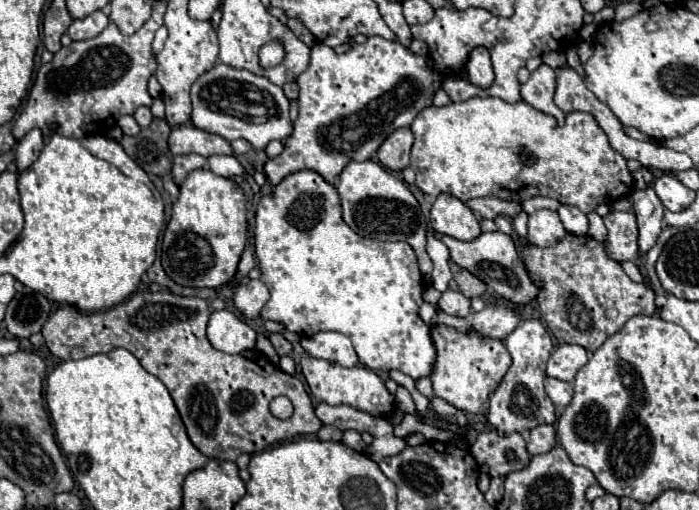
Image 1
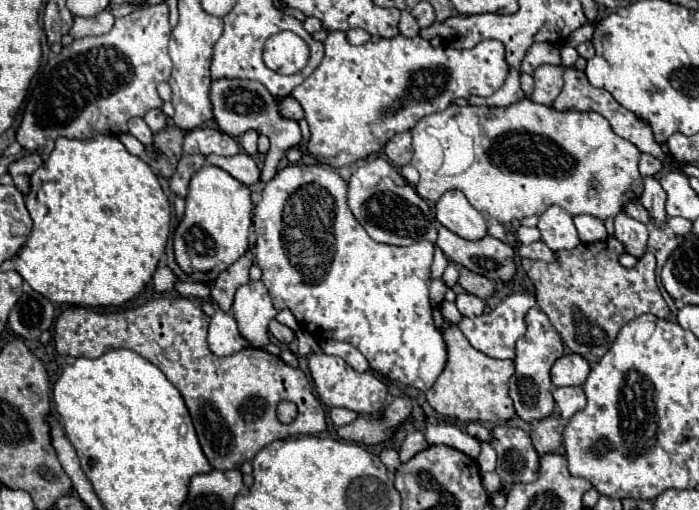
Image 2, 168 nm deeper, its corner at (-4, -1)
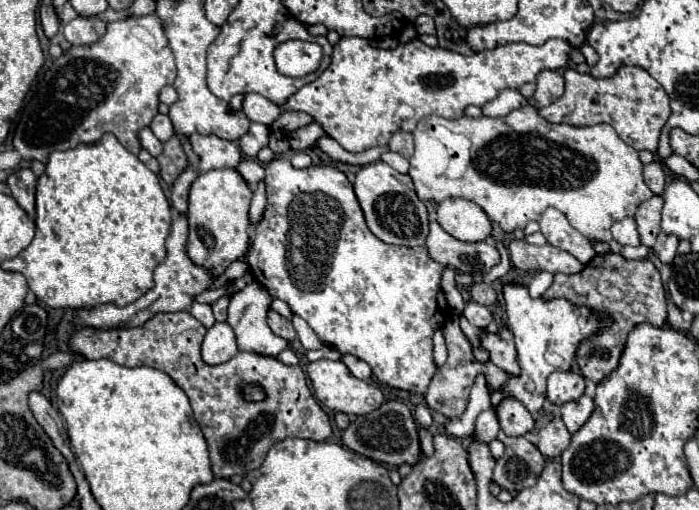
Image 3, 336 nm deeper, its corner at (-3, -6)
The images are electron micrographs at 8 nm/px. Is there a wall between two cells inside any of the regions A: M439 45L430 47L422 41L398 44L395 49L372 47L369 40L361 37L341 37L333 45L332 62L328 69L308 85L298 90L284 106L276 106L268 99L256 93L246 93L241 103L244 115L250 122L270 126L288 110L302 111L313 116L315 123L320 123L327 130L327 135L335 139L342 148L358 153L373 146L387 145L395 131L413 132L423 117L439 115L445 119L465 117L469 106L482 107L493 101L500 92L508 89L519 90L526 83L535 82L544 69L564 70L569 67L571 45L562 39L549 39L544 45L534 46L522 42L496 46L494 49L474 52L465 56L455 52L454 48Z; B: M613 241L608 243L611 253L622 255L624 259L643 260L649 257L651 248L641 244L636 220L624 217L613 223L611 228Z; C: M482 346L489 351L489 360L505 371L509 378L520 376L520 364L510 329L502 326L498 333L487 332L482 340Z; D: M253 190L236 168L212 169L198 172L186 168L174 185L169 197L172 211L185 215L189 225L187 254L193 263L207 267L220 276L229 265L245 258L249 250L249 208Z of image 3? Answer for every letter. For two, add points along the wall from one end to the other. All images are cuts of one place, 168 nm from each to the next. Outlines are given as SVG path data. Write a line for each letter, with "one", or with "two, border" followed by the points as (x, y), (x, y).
A: one
B: two, border (613, 240), (615, 239), (621, 244), (640, 244)
C: one
D: two, border (198, 172), (189, 186), (186, 215)

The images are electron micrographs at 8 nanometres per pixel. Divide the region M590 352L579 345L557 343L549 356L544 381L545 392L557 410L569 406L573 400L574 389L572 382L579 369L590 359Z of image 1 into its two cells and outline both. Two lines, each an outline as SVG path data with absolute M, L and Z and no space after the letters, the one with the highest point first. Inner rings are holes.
M557 343L549 356L546 375L559 381L572 383L581 367L585 366L590 359L590 352L579 345Z
M548 377L544 381L545 392L551 399L557 410L562 410L569 406L573 400L574 389L573 384L566 381L559 381L554 377Z

